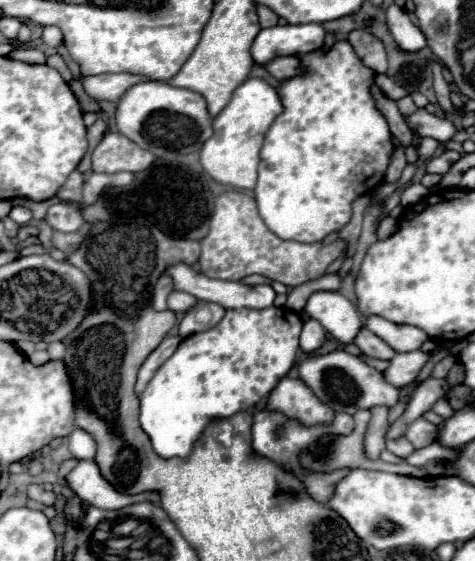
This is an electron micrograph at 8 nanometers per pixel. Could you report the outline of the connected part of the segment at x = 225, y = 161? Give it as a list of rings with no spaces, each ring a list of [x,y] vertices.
[[[247,78],[233,92],[231,102],[213,120],[213,136],[203,144],[201,150],[203,170],[221,184],[241,190],[253,190],[257,184],[259,150],[263,146],[271,122],[281,112],[283,112],[283,104],[277,94],[277,88],[273,88],[263,78]]]

